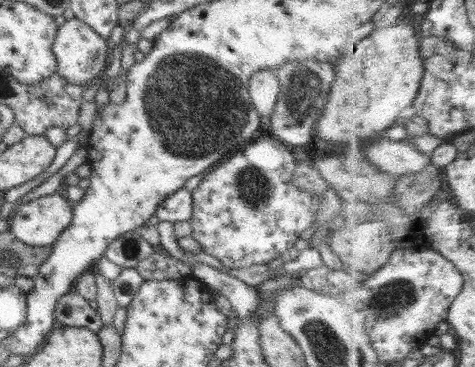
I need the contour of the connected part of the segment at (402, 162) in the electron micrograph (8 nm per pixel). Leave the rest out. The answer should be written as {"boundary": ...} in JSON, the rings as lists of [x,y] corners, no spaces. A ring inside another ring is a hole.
{"boundary":[[[388,138],[370,142],[360,148],[365,155],[383,171],[401,176],[412,172],[422,172],[430,166],[432,158],[417,150],[407,140],[396,141]]]}

